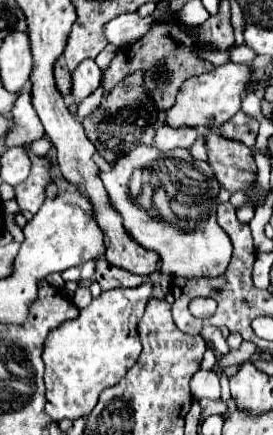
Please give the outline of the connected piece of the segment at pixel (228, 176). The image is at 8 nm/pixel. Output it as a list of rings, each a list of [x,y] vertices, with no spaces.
[[[212,136],[206,140],[206,152],[208,164],[222,188],[238,192],[252,186],[256,178],[256,164],[248,146],[222,136]]]

